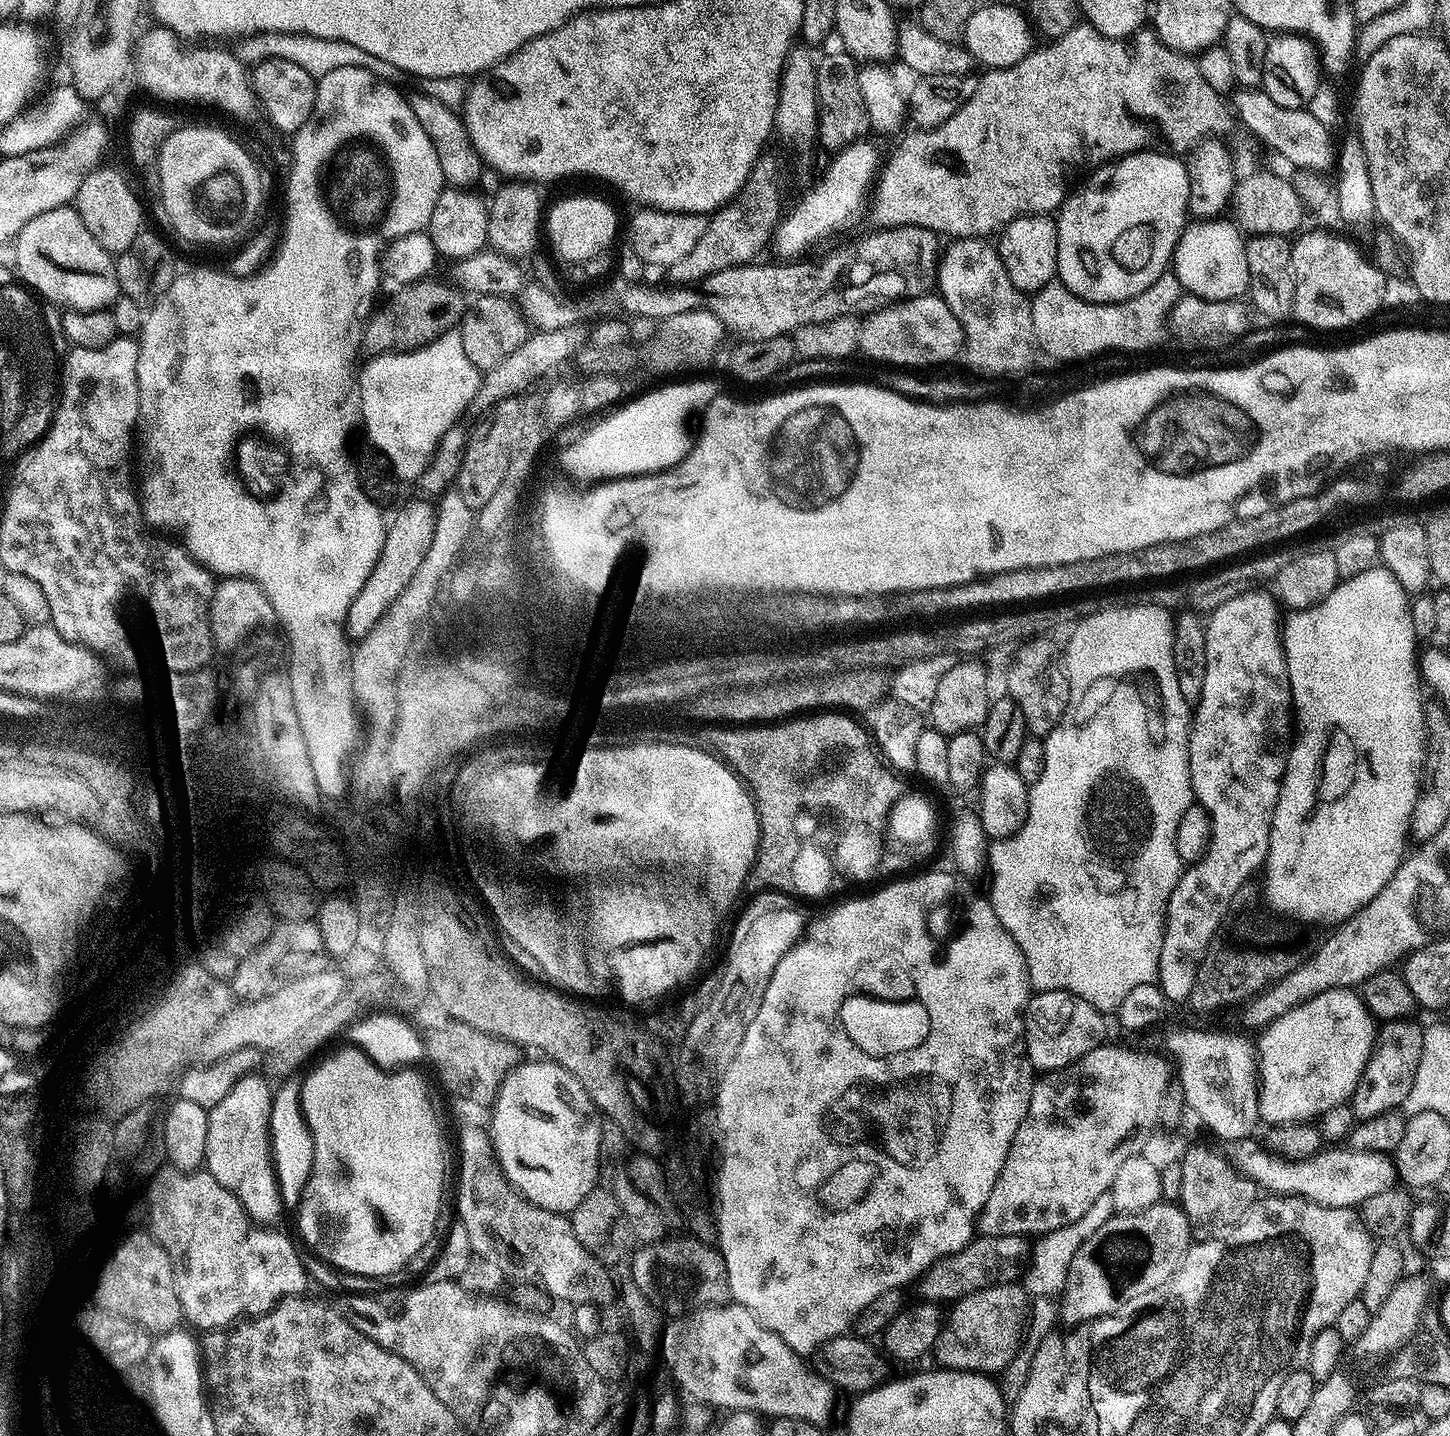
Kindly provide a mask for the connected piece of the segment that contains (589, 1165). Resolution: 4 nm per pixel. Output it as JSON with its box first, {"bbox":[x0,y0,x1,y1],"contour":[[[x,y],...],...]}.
{"bbox":[486,1058,602,1214],"contour":[[[536,1058],[533,1064],[527,1064],[527,1062],[517,1064],[508,1073],[508,1077],[501,1082],[496,1099],[490,1105],[490,1111],[492,1111],[492,1121],[486,1125],[486,1131],[488,1133],[488,1139],[492,1142],[492,1154],[498,1165],[500,1175],[528,1203],[542,1210],[571,1214],[580,1205],[582,1198],[586,1198],[591,1192],[597,1191],[598,1184],[596,1184],[596,1179],[600,1176],[600,1166],[602,1166],[602,1159],[599,1154],[599,1134],[602,1116],[596,1105],[593,1104],[592,1099],[586,1094],[582,1082],[578,1082],[578,1078],[574,1078],[574,1074],[566,1071],[561,1064],[555,1063],[547,1058]]]}

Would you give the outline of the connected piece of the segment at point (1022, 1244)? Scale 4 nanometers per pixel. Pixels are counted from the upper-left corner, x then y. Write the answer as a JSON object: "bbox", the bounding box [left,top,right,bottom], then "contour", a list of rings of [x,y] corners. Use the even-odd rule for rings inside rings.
{"bbox":[918,1235,1028,1304],"contour":[[[977,1235],[961,1251],[944,1256],[927,1269],[918,1282],[919,1297],[927,1303],[953,1304],[966,1294],[992,1285],[1013,1283],[1023,1271],[1027,1254],[1028,1244],[1021,1236]]]}

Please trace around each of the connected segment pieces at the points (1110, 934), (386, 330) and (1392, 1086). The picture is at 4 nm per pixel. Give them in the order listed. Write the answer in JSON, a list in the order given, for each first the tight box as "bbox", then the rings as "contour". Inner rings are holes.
[{"bbox":[1005,605,1194,1014],"contour":[[[1132,605],[1129,608],[1103,610],[1102,613],[1094,614],[1085,620],[1081,620],[1071,629],[1071,632],[1073,632],[1072,637],[1068,640],[1068,649],[1065,647],[1062,652],[1064,673],[1068,676],[1068,709],[1062,714],[1058,726],[1054,726],[1054,730],[1050,735],[1043,737],[1044,749],[1046,750],[1046,767],[1042,769],[1042,778],[1038,778],[1038,782],[1034,782],[1029,787],[1026,822],[1014,835],[1005,838],[1008,844],[1008,925],[1006,925],[1006,928],[1014,938],[1014,942],[1018,942],[1022,954],[1026,958],[1028,979],[1031,987],[1036,992],[1063,990],[1063,992],[1069,992],[1070,994],[1078,994],[1078,998],[1090,1002],[1090,1006],[1094,1006],[1098,1011],[1105,1014],[1115,1013],[1116,1009],[1122,1006],[1126,996],[1130,994],[1130,990],[1135,990],[1143,984],[1157,983],[1160,975],[1158,958],[1162,954],[1166,910],[1170,902],[1170,894],[1174,894],[1174,886],[1179,882],[1182,871],[1178,850],[1174,846],[1174,834],[1178,834],[1178,822],[1182,822],[1182,814],[1186,814],[1188,807],[1194,803],[1192,783],[1190,782],[1190,750],[1188,749],[1188,739],[1192,729],[1192,712],[1190,711],[1190,702],[1186,698],[1182,698],[1182,690],[1178,690],[1178,674],[1176,673],[1174,654],[1172,653],[1173,623],[1173,617],[1166,609],[1152,605]]]},{"bbox":[366,278,470,353],"contour":[[[437,278],[415,280],[412,284],[397,287],[396,293],[377,307],[366,325],[366,348],[369,353],[412,352],[416,348],[437,340],[442,334],[453,331],[464,318],[470,304],[465,293],[455,283],[447,284]]]},{"bbox":[1350,1019,1424,1121],"contour":[[[1415,1019],[1385,1020],[1376,1033],[1376,1047],[1362,1070],[1362,1078],[1350,1101],[1357,1121],[1374,1118],[1378,1114],[1397,1111],[1410,1093],[1414,1076],[1422,1055],[1424,1028],[1415,1024]]]}]

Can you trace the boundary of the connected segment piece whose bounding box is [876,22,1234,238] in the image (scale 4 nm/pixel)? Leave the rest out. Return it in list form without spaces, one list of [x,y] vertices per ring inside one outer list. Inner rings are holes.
[[[1078,22],[1070,30],[1066,30],[1066,34],[1062,34],[1058,39],[1051,42],[1045,43],[1045,48],[1039,48],[1039,46],[1033,47],[1030,52],[1026,54],[1020,62],[1016,62],[1009,68],[994,68],[985,71],[983,75],[979,77],[980,85],[978,90],[974,90],[974,98],[970,98],[965,102],[964,105],[950,118],[946,118],[946,122],[942,122],[942,126],[937,128],[921,128],[919,130],[911,130],[900,140],[900,145],[897,146],[896,150],[892,154],[892,158],[888,164],[883,167],[882,173],[878,178],[878,192],[880,188],[880,201],[876,204],[876,220],[877,225],[880,228],[897,228],[898,226],[922,226],[926,230],[936,233],[937,237],[945,238],[963,238],[963,237],[977,237],[977,238],[992,238],[997,234],[1003,232],[1004,227],[1010,222],[1014,222],[1014,218],[1019,216],[1038,216],[1041,214],[1052,214],[1059,209],[1060,205],[1068,199],[1070,195],[1070,187],[1068,183],[1071,182],[1075,176],[1083,177],[1085,174],[1091,173],[1093,170],[1100,167],[1102,164],[1107,164],[1109,160],[1115,160],[1121,156],[1128,156],[1131,152],[1143,152],[1151,149],[1152,144],[1155,140],[1165,140],[1169,144],[1167,147],[1176,154],[1187,154],[1192,151],[1193,148],[1203,144],[1205,140],[1209,138],[1224,138],[1227,137],[1227,132],[1231,130],[1232,124],[1234,125],[1234,116],[1230,111],[1229,105],[1226,103],[1225,97],[1221,93],[1214,90],[1214,86],[1209,86],[1206,83],[1206,78],[1202,78],[1202,70],[1198,70],[1196,60],[1193,59],[1189,53],[1186,52],[1175,52],[1170,46],[1166,46],[1156,37],[1155,31],[1152,30],[1141,30],[1133,34],[1133,36],[1125,36],[1123,40],[1115,40],[1109,36],[1103,36],[1096,28],[1092,27],[1087,22]]]

